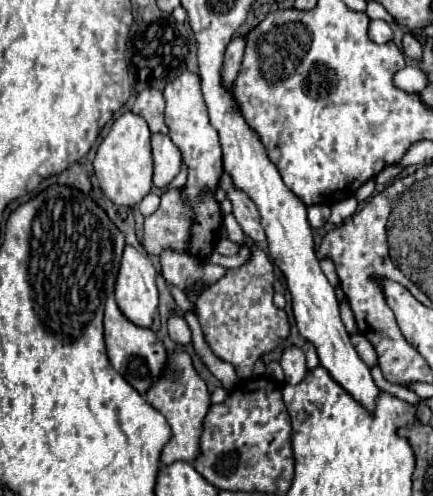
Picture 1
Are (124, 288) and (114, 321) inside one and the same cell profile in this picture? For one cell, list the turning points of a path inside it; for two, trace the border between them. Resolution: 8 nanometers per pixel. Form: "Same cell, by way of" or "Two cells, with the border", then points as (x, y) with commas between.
Two cells, with the border (114, 294), (121, 313), (131, 323), (135, 323), (139, 327), (151, 328)

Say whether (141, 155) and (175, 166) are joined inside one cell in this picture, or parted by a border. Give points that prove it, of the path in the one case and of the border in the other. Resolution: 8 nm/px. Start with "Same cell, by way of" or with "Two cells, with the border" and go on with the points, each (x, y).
Two cells, with the border (152, 134), (150, 138), (150, 144), (152, 147), (152, 160), (154, 165), (152, 186)

